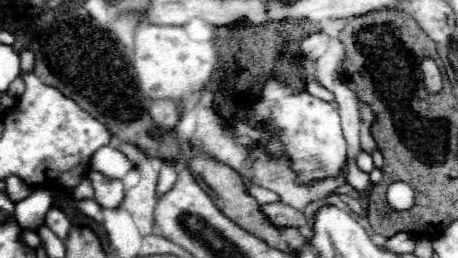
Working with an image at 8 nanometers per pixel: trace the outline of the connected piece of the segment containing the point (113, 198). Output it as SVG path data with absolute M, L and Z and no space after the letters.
M90 171L88 177L92 179L94 199L98 201L98 205L102 205L104 209L112 209L122 203L122 199L124 199L124 183L122 181L108 179L96 171Z

